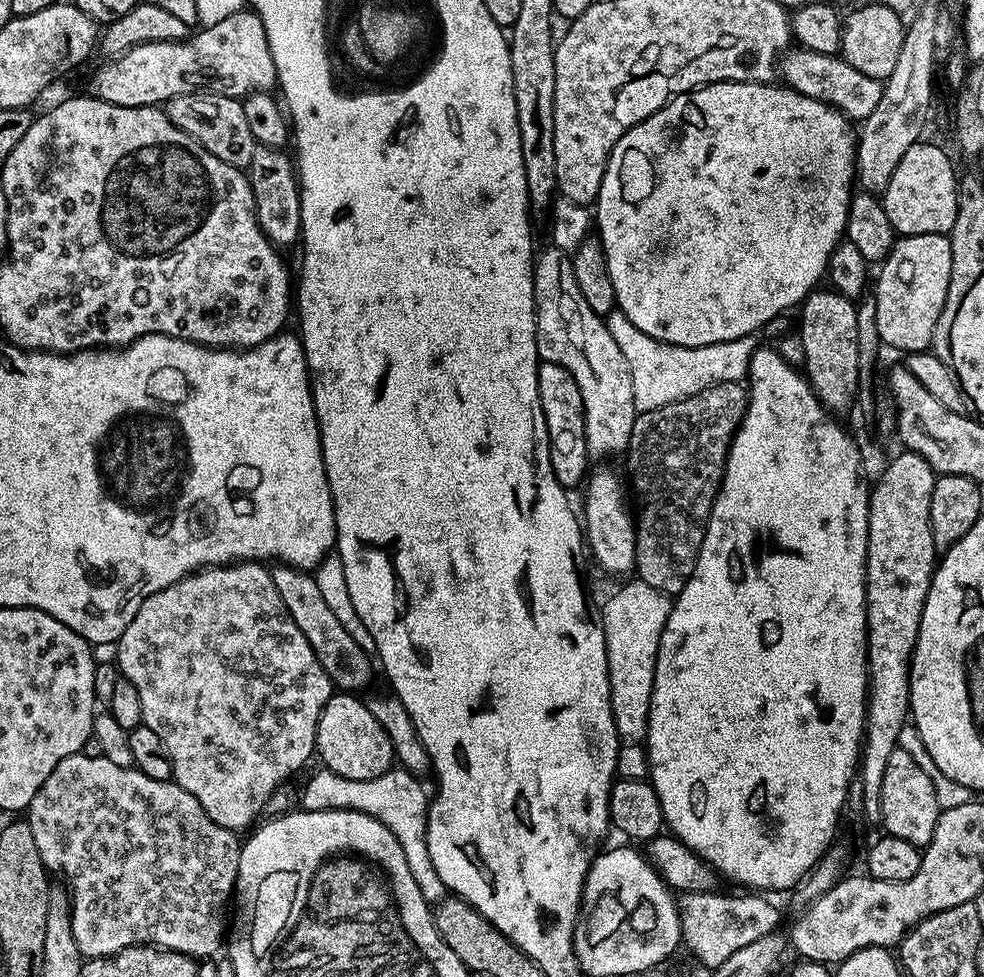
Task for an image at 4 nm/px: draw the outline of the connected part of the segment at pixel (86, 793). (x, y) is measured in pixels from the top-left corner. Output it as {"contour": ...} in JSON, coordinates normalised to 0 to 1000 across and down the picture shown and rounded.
{"contour":[[[78,772],[67,776],[63,780],[59,780],[59,784],[55,784],[55,788],[51,792],[51,796],[47,796],[47,800],[43,800],[43,809],[39,809],[39,813],[35,813],[33,824],[26,828],[26,838],[30,850],[35,850],[35,866],[39,866],[39,874],[43,874],[43,882],[50,894],[66,897],[67,908],[71,914],[73,923],[73,951],[75,952],[75,964],[79,964],[79,972],[85,981],[95,979],[115,979],[129,970],[141,970],[143,968],[153,968],[157,970],[169,970],[173,974],[184,974],[196,981],[215,981],[221,977],[218,975],[225,973],[226,967],[230,962],[230,947],[234,942],[234,922],[238,917],[240,907],[240,896],[242,895],[242,878],[244,877],[245,857],[237,849],[222,845],[222,841],[217,841],[213,837],[213,833],[209,833],[209,829],[205,829],[205,825],[201,825],[201,817],[197,817],[197,813],[193,813],[189,809],[185,809],[185,805],[175,798],[158,798],[157,796],[148,796],[148,792],[141,790],[136,784],[133,786],[125,786],[124,784],[116,784],[116,780],[112,780],[108,775],[87,776],[84,772]]]}

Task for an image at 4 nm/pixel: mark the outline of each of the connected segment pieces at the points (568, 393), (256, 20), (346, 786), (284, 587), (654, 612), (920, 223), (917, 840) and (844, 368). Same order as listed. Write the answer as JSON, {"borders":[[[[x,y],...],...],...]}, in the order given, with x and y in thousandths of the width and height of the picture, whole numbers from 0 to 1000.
{"borders":[[[[550,372],[547,376],[547,399],[555,428],[563,485],[573,501],[581,502],[584,495],[592,496],[600,483],[600,468],[593,443],[593,417],[591,403],[587,403],[587,391],[583,391],[579,379],[566,373]]],[[[255,10],[234,14],[234,18],[217,27],[196,32],[190,41],[148,43],[105,63],[107,66],[99,68],[88,93],[116,108],[167,108],[185,96],[204,92],[247,100],[255,94],[271,94],[282,89],[278,59],[274,55],[274,43],[270,43],[270,27],[266,27],[266,18]]],[[[330,786],[317,793],[309,805],[303,821],[310,831],[322,831],[333,828],[360,828],[361,831],[375,832],[377,836],[384,837],[392,844],[397,853],[404,858],[409,866],[410,874],[413,876],[414,886],[421,903],[429,911],[437,927],[447,925],[454,920],[455,912],[441,884],[437,880],[436,867],[433,866],[433,845],[435,844],[435,815],[427,802],[424,793],[408,786],[397,786],[388,793],[376,797],[356,797],[339,792]]],[[[282,576],[276,581],[275,588],[283,609],[287,611],[287,620],[291,620],[291,624],[295,624],[299,637],[303,637],[303,645],[307,645],[307,649],[311,649],[311,657],[315,657],[315,665],[319,665],[323,678],[327,678],[327,686],[331,686],[331,690],[337,695],[338,701],[346,706],[366,706],[362,704],[372,703],[378,696],[379,672],[371,663],[364,661],[364,657],[360,657],[360,653],[356,653],[352,641],[348,641],[348,637],[343,637],[343,632],[335,625],[335,620],[331,620],[329,610],[323,604],[320,589],[316,584],[296,581],[294,577],[287,576]]],[[[642,592],[634,597],[638,596],[615,616],[612,642],[618,670],[620,723],[626,750],[631,762],[654,762],[659,755],[659,732],[665,706],[669,657],[677,641],[677,633],[681,633],[685,614],[680,607],[665,604],[665,600],[649,592]]],[[[936,145],[925,149],[917,166],[913,166],[904,190],[896,198],[900,223],[904,223],[912,243],[966,238],[972,222],[973,191],[974,176],[967,173],[966,162],[953,148]]],[[[915,765],[904,772],[900,779],[900,793],[896,795],[896,829],[894,830],[894,843],[897,851],[903,856],[921,858],[933,869],[940,869],[947,860],[949,845],[953,841],[957,825],[951,816],[947,798],[937,784],[921,768]]],[[[826,297],[812,312],[813,337],[811,343],[815,358],[819,358],[816,380],[829,401],[833,412],[847,424],[855,424],[867,417],[870,400],[874,397],[872,375],[872,321],[870,312],[854,299]]]]}

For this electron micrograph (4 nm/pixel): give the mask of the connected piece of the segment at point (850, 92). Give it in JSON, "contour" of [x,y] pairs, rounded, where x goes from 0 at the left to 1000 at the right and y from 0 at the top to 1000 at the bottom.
{"contour":[[[805,47],[794,56],[791,62],[791,74],[796,85],[807,93],[813,94],[819,100],[827,100],[846,111],[853,111],[863,123],[877,125],[881,119],[888,117],[888,108],[898,95],[895,83],[876,76],[876,72],[868,72],[864,63],[854,56],[831,55],[822,49]]]}

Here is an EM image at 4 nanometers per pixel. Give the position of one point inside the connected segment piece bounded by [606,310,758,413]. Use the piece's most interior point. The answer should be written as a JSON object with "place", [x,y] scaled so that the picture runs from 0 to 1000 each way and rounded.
{"place":[672,382]}

